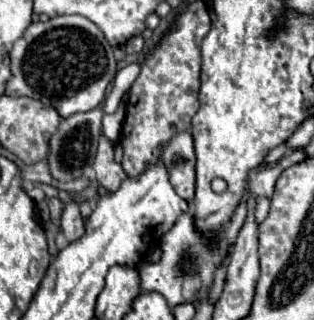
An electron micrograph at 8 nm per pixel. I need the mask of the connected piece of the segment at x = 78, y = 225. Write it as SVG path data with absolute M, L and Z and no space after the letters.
M76 201L66 203L64 213L62 213L62 221L60 221L60 229L62 229L68 243L74 243L84 235L84 219L80 215Z

